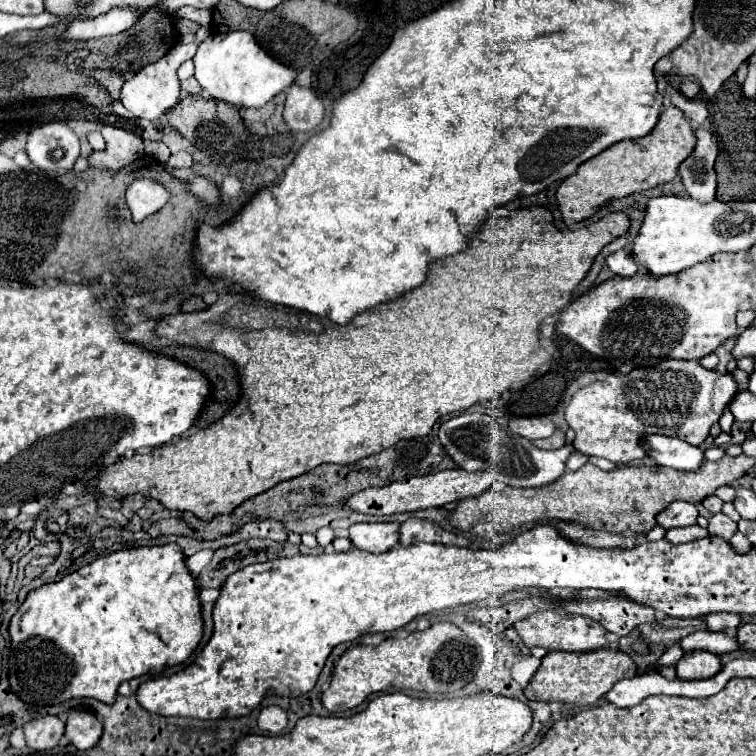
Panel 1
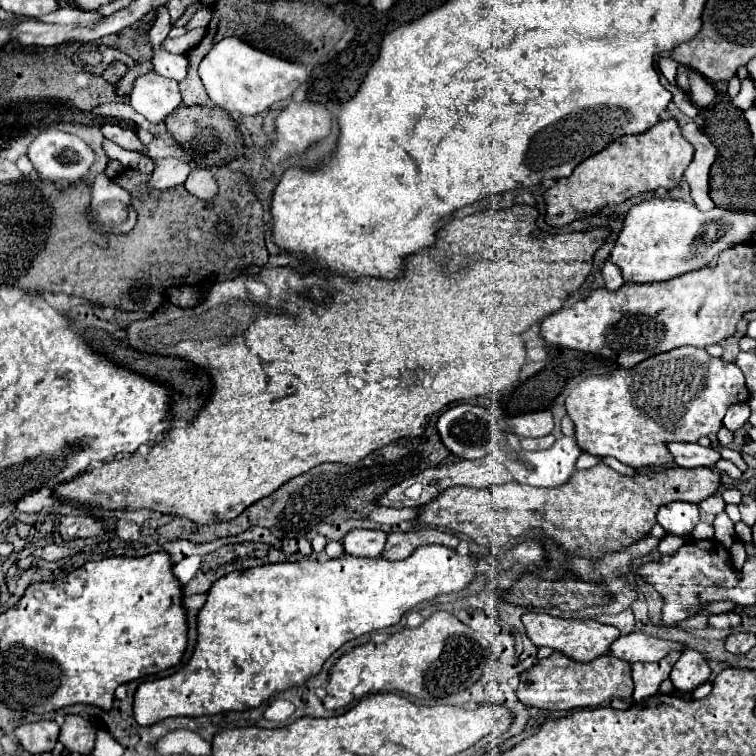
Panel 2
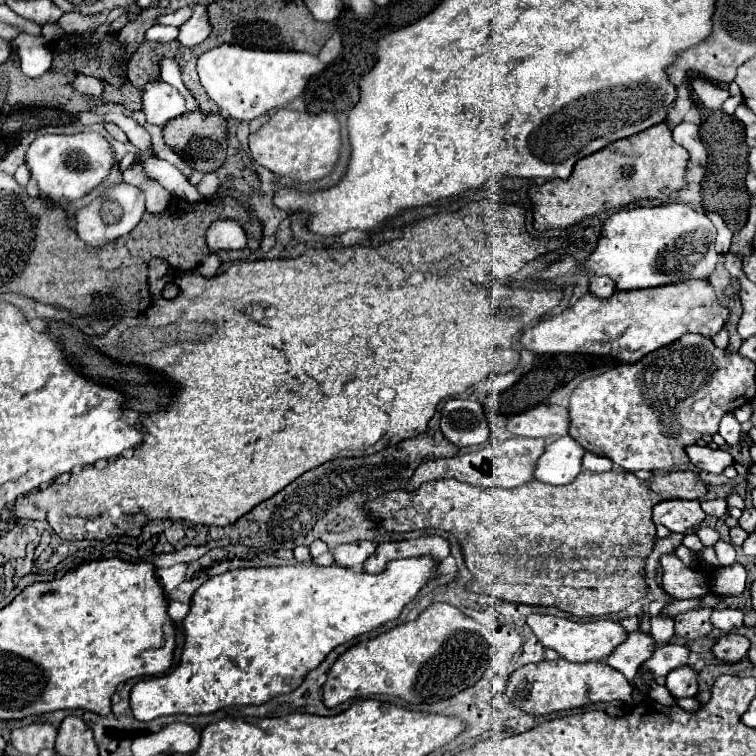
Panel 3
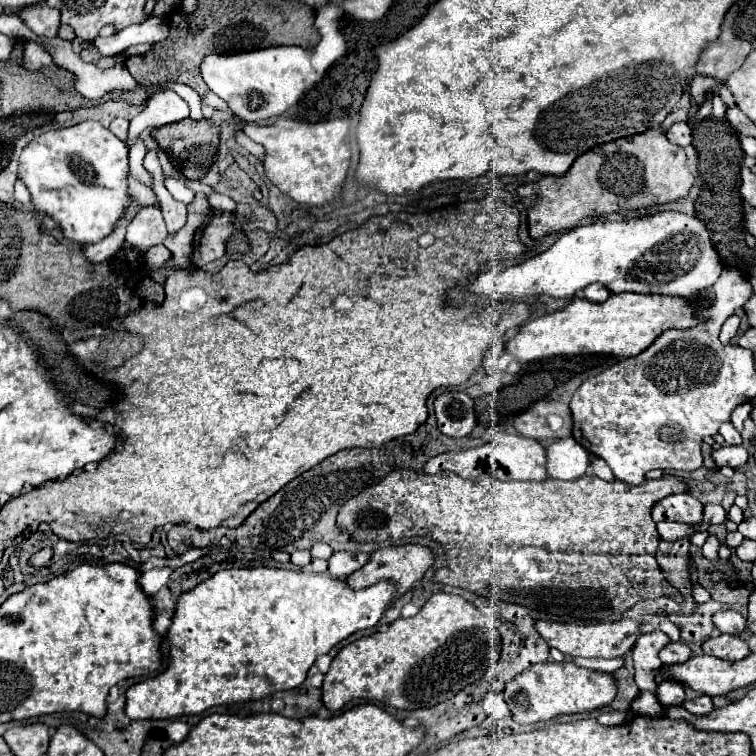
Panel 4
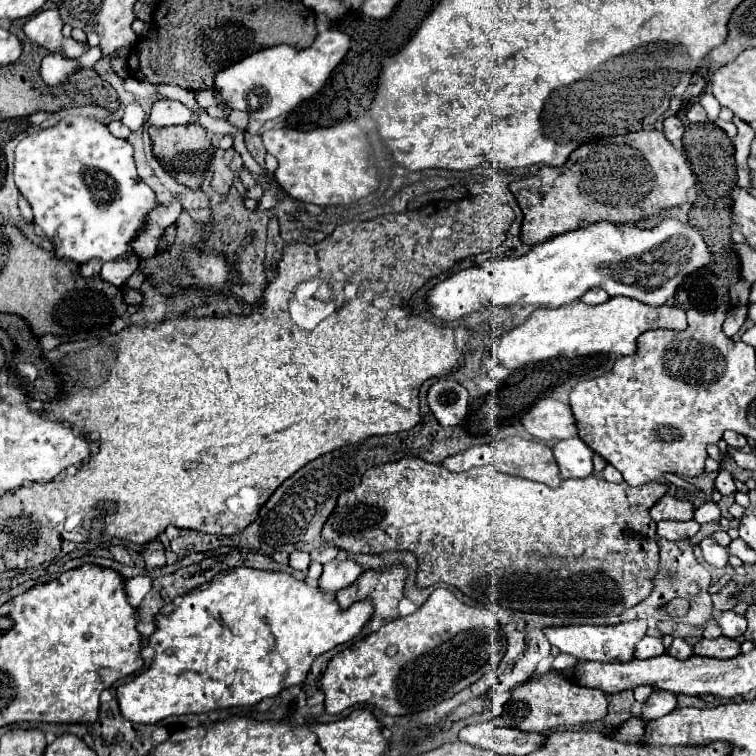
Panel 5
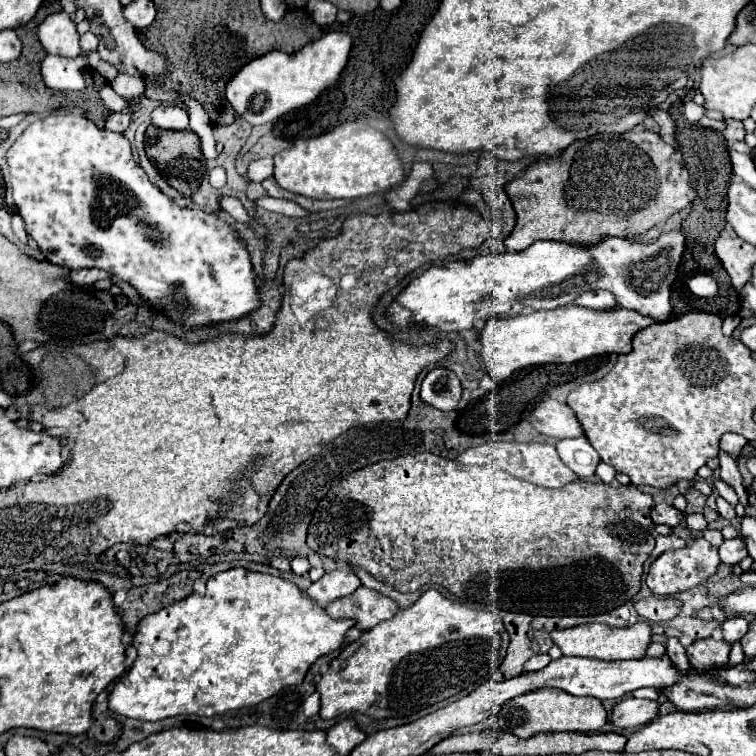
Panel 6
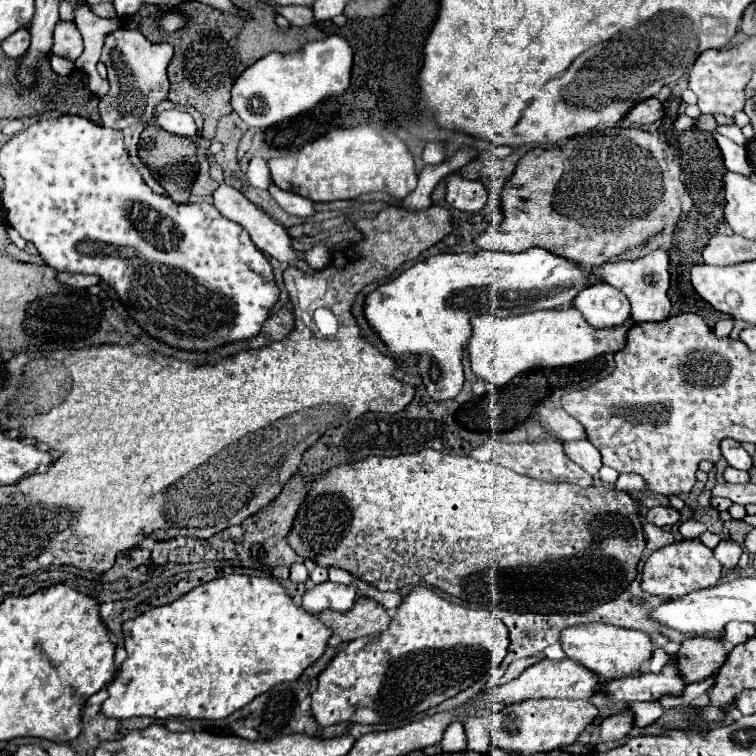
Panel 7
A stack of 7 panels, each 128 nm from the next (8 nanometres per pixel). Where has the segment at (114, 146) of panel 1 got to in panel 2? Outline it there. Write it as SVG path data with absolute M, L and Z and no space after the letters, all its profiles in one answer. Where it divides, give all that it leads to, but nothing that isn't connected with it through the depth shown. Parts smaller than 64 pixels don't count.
M104 124L102 134L108 140L116 142L118 146L122 146L124 150L132 150L132 152L142 152L144 150L144 144L138 140L136 132L128 130L128 128L122 128L122 126L116 126L116 124Z

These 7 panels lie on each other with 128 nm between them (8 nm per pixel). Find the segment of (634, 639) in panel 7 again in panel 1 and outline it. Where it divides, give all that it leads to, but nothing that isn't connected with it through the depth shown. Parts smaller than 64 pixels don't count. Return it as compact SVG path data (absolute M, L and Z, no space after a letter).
M546 610L546 612L536 612L520 622L514 622L514 628L520 636L520 640L528 646L540 646L546 650L568 650L568 652L588 652L588 650L596 650L602 646L608 646L608 642L604 640L604 628L590 620L588 616L580 616L580 614L564 614L558 610Z

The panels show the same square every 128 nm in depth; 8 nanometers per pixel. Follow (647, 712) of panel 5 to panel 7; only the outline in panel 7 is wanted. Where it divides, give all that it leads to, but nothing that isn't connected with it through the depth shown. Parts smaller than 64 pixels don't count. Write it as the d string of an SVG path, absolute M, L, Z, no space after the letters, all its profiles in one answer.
M620 710L620 712L616 712L616 714L602 720L602 724L598 726L598 734L596 734L596 726L590 728L590 734L592 734L590 744L596 746L596 744L608 742L608 740L620 740L632 728L634 728L634 712Z

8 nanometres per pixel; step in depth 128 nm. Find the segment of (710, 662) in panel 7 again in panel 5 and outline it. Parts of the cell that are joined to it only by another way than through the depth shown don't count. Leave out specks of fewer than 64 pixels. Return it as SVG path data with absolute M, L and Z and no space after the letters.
M718 636L718 638L702 638L694 646L694 654L698 656L710 656L710 658L732 658L742 654L740 642L732 640L728 636Z

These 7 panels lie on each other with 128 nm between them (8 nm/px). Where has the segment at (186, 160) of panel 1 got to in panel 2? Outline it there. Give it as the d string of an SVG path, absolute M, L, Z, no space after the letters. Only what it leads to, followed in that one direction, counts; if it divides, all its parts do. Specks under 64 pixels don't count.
M156 158L154 172L150 178L150 188L166 190L178 184L184 184L190 174L190 164L180 158Z

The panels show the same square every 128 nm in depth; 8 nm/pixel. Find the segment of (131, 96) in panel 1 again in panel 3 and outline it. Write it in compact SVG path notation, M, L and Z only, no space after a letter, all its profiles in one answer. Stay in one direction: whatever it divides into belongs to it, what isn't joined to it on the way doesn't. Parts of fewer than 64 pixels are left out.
M152 80L142 90L142 112L148 124L166 124L186 112L184 96L162 80Z

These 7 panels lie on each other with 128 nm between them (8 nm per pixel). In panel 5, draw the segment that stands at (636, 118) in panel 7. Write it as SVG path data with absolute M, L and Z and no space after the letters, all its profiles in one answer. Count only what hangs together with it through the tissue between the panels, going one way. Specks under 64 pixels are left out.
M666 118L664 120L664 134L670 142L680 140L682 134L684 134L684 124L678 118Z

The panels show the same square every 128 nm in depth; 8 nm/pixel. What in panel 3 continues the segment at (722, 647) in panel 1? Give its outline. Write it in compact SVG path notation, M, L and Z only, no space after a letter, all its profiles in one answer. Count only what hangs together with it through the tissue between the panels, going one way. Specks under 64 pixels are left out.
M636 630L636 632L630 632L628 638L624 640L624 644L620 644L620 648L616 648L616 652L612 652L606 658L608 666L616 668L618 672L622 672L628 678L628 682L633 687L634 705L645 698L644 694L634 687L634 676L636 676L638 668L642 666L642 662L646 662L654 656L654 650L656 650L656 644L652 642L650 634L644 634L644 632Z

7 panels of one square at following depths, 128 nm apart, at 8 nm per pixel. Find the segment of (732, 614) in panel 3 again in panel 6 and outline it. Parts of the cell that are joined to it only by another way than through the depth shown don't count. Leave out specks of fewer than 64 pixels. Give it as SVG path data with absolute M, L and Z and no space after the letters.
M732 616L732 620L722 622L722 630L724 630L724 640L734 644L734 642L740 642L740 638L746 634L748 622L742 616Z

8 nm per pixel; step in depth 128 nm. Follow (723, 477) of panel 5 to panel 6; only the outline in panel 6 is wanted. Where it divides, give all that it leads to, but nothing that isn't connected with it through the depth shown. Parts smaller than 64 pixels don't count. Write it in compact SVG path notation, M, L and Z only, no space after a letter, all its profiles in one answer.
M716 480L716 482L714 482L714 490L716 490L724 500L728 500L732 506L738 504L738 496L736 496L734 488L732 488L730 484L726 484L724 480Z

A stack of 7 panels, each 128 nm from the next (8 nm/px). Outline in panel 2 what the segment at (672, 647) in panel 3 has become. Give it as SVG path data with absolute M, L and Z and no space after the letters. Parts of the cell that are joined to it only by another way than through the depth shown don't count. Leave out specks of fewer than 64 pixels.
M670 652L666 658L658 662L636 662L632 664L632 678L634 678L634 698L644 700L658 692L662 680L666 680L676 664L680 652Z

